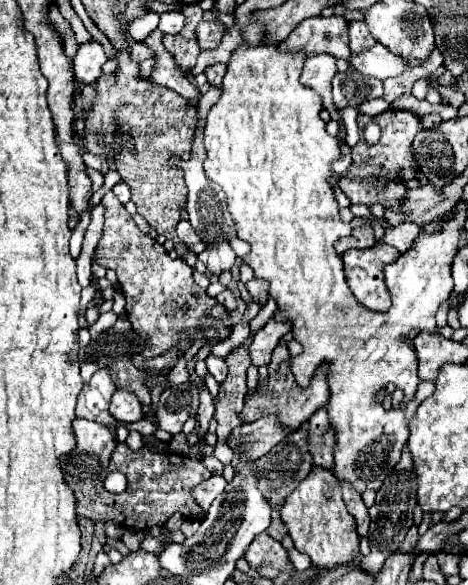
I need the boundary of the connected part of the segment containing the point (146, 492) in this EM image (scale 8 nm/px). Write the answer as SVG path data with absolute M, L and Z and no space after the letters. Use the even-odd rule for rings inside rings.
M119 443L113 459L109 461L107 473L119 467L127 478L127 488L123 493L111 493L105 489L103 479L79 479L79 477L67 477L69 487L77 495L77 515L87 517L93 521L107 521L115 519L119 525L125 528L151 529L155 525L165 525L167 519L175 513L181 513L183 517L203 521L205 509L193 499L193 489L211 477L211 471L203 465L201 459L195 457L183 457L179 453L159 453L151 451L147 445L143 445L139 451L129 449L125 443Z

